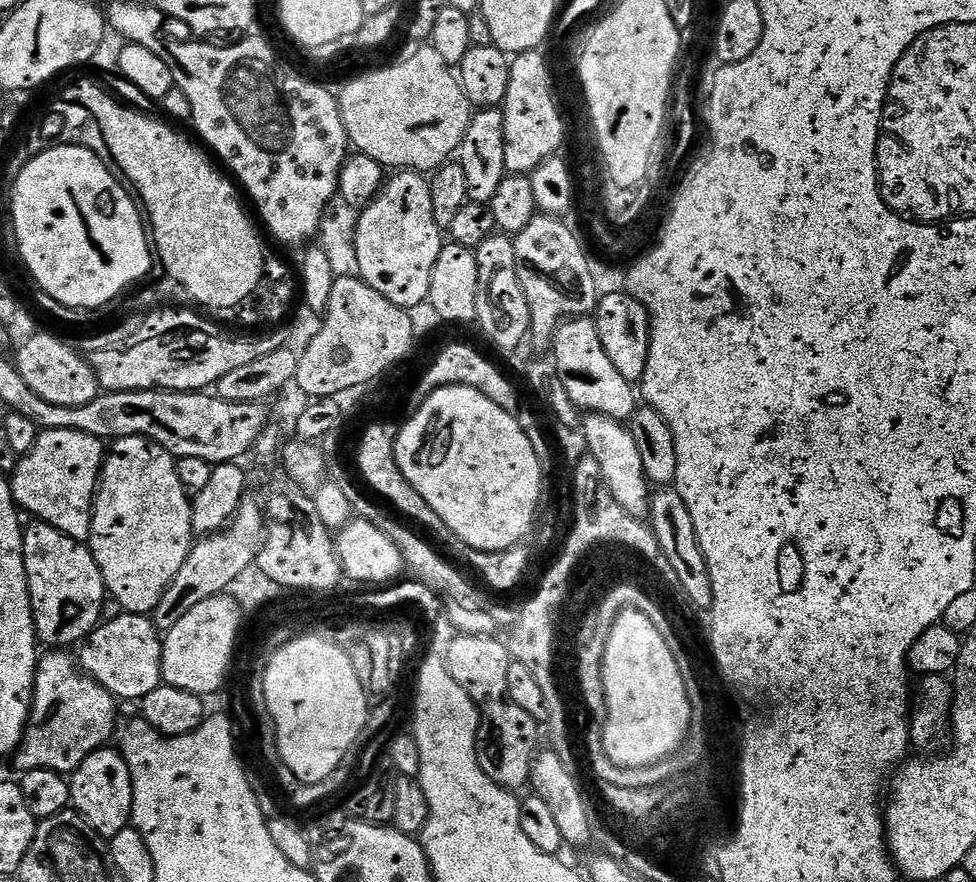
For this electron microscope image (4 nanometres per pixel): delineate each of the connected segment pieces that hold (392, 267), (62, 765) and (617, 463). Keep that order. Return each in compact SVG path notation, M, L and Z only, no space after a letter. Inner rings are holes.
M397 171L387 177L384 189L376 196L370 207L359 213L357 228L357 254L361 267L360 279L369 284L394 306L415 310L427 301L430 294L430 278L434 274L434 262L446 243L445 233L434 222L434 202L430 202L431 183L421 173Z
M52 650L49 656L41 655L36 665L36 681L32 691L32 715L28 718L28 727L24 729L24 739L21 740L18 751L15 753L14 761L21 769L21 773L30 770L45 768L54 770L61 774L71 774L90 754L105 747L108 740L117 731L116 707L118 701L115 696L104 689L98 682L88 679L78 667L77 661L68 657L69 653L64 650Z
M593 412L583 417L582 431L587 444L587 455L592 456L594 462L598 462L598 470L602 470L604 484L608 487L614 502L618 502L618 506L622 506L626 514L647 517L648 507L652 505L653 489L644 472L642 457L634 442L631 427L627 423Z

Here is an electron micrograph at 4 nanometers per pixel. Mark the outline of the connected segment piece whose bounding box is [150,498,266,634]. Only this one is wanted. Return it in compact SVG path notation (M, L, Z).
M252 498L241 502L240 508L231 524L223 532L213 532L211 536L197 539L192 546L192 553L182 562L182 570L170 582L170 586L162 594L158 606L151 612L152 623L158 631L166 634L186 614L186 610L194 610L198 602L206 602L206 598L227 593L228 587L245 568L255 565L260 555L260 545L264 543L266 525L261 505L255 504Z

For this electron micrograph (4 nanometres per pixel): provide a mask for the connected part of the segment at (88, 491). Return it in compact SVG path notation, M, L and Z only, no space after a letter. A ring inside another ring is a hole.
M78 430L41 431L34 446L26 455L19 457L16 471L11 473L12 498L25 513L29 512L29 517L46 521L70 538L87 541L92 534L92 506L96 503L96 489L100 482L100 469L104 467L105 455L105 441L90 434L82 434Z

